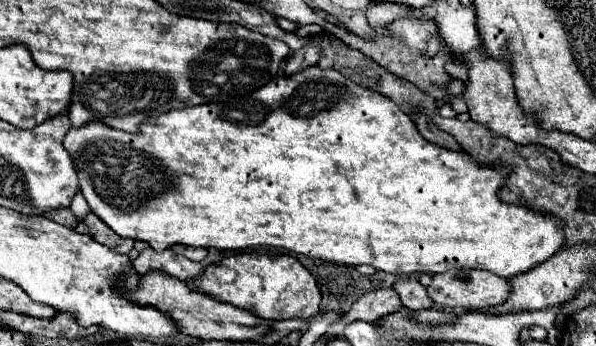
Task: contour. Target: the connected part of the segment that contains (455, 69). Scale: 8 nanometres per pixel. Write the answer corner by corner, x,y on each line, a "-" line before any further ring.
455,59
455,63
447,63
447,71
449,75
455,75
457,79
467,79
467,69
465,69
465,63
463,59

